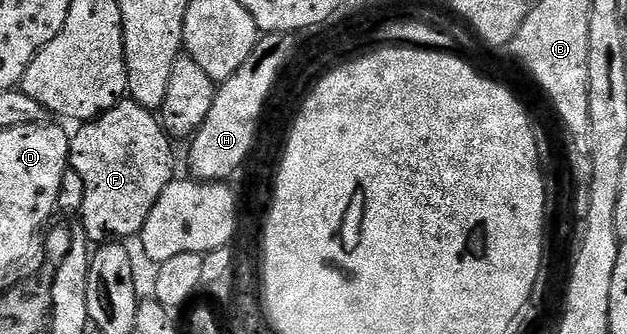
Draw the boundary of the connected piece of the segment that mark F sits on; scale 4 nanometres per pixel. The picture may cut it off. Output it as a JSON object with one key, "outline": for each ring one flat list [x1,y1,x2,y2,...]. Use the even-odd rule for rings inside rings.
{"outline":[[126,98,78,129,70,140,69,165,82,176,86,188,80,222,89,241,100,244,111,238,126,240,139,235,163,189,176,178,171,137,161,119]]}

